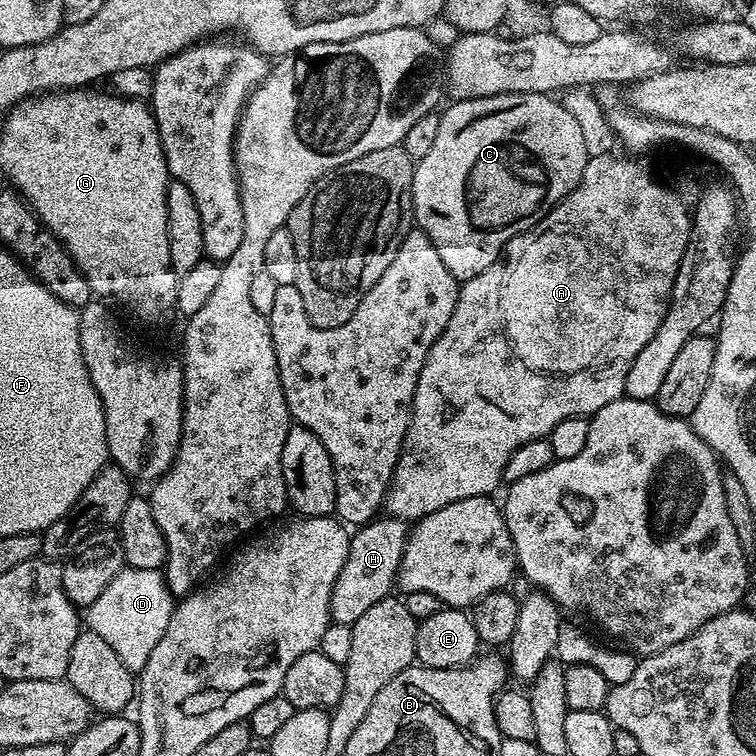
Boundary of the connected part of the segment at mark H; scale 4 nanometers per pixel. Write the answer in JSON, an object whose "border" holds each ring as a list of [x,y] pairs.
{"border":[[[380,516],[361,525],[350,537],[346,562],[338,574],[331,591],[331,621],[351,625],[374,606],[391,595],[395,587],[401,560],[404,557],[408,526],[405,521],[389,516]]]}

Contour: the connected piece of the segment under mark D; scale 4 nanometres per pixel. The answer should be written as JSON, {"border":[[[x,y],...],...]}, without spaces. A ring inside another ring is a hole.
{"border":[[[124,566],[97,600],[86,608],[86,628],[103,638],[132,673],[139,674],[162,634],[166,634],[173,607],[174,597],[161,569],[138,570]]]}

